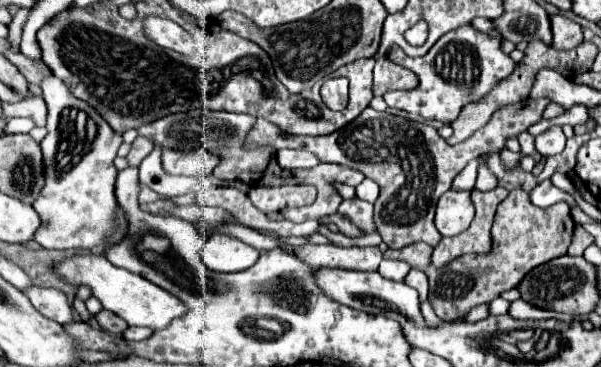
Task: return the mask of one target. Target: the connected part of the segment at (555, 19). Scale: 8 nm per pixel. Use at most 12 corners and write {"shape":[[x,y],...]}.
{"shape":[[550,16],[556,50],[584,42],[582,28],[566,16]]}

